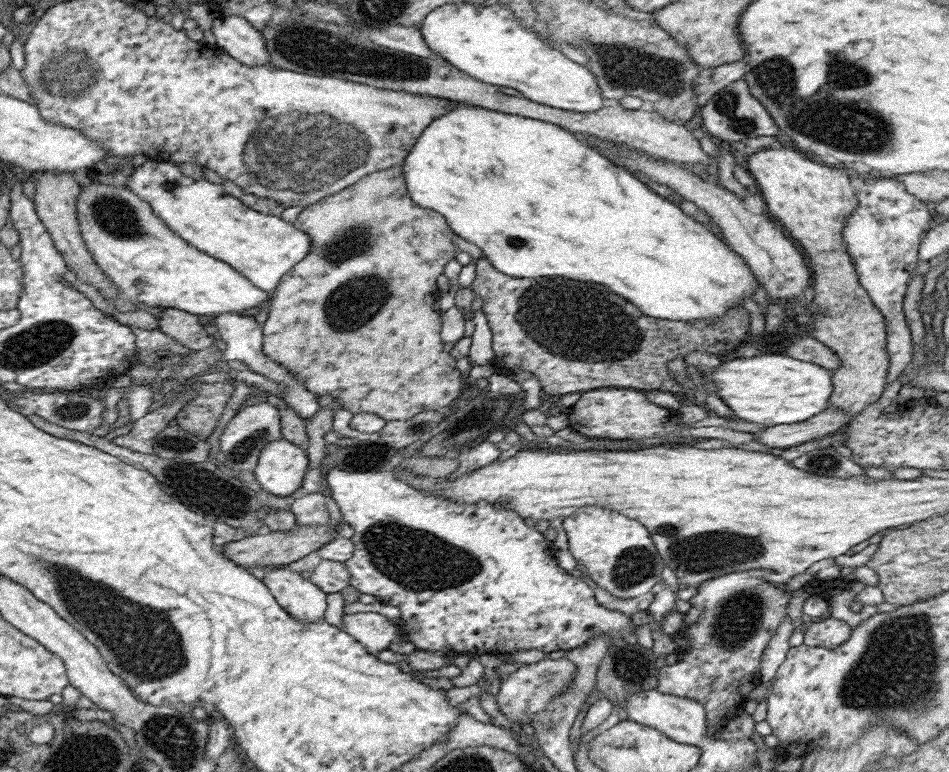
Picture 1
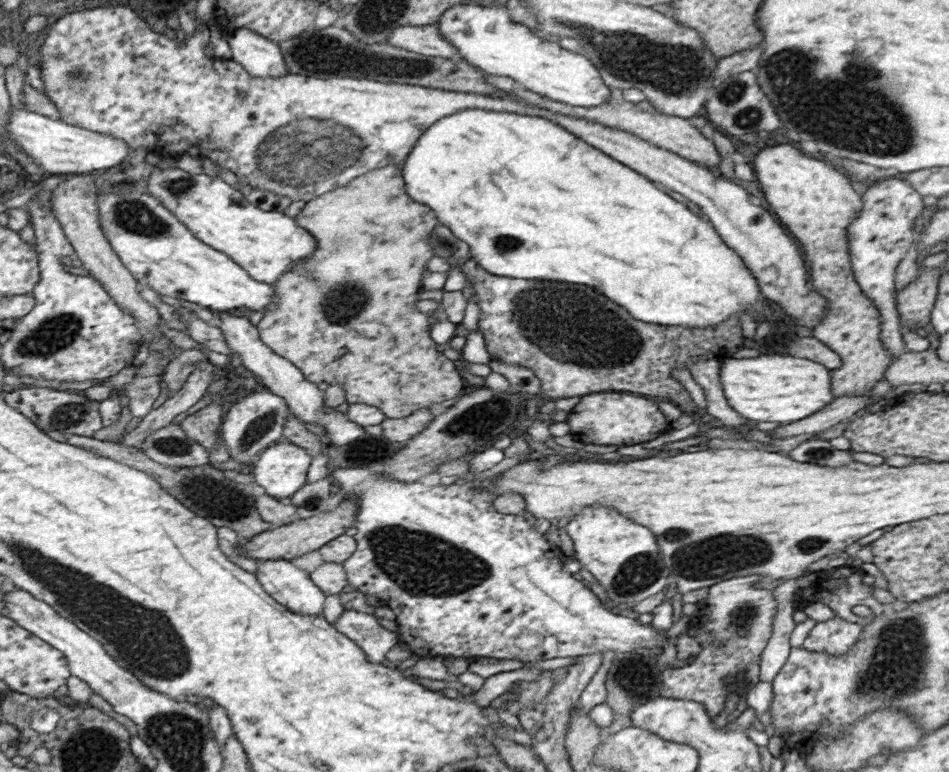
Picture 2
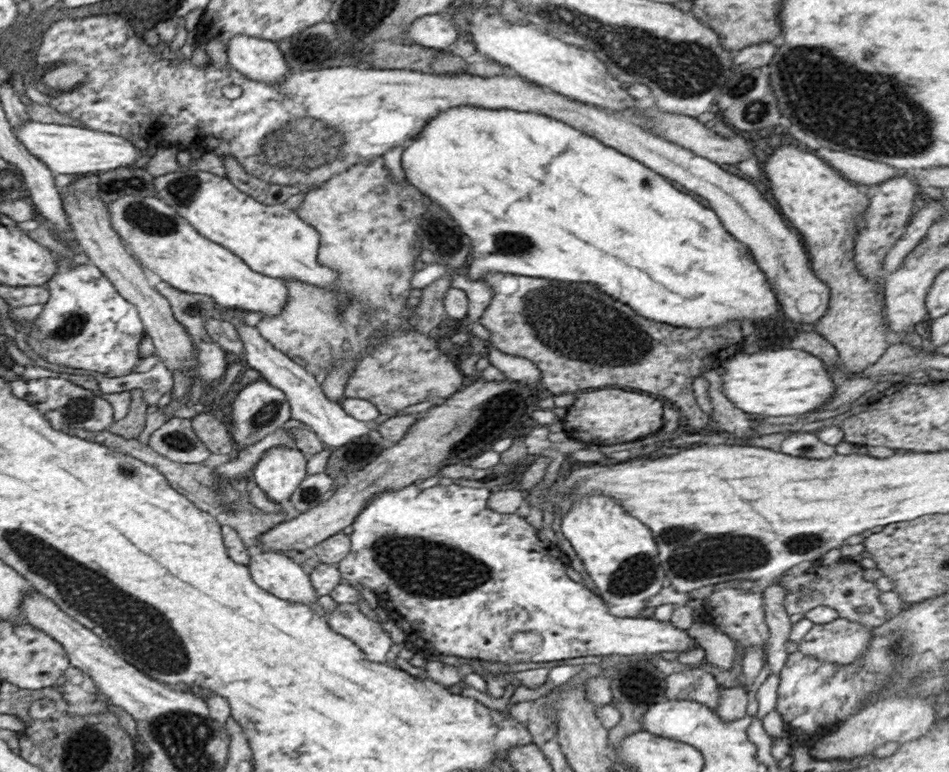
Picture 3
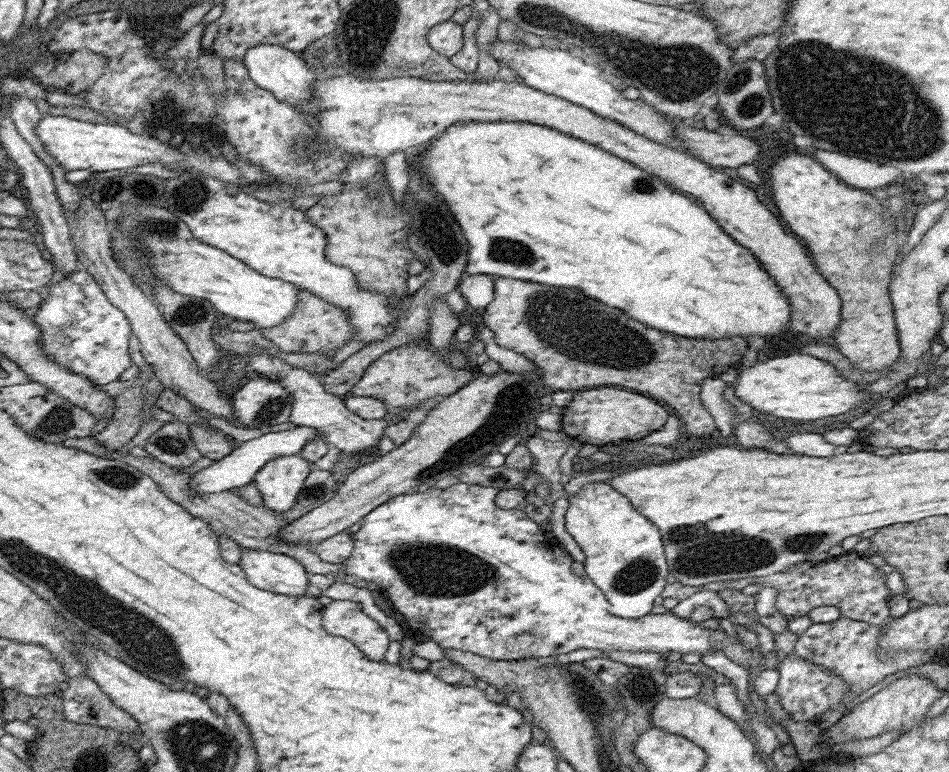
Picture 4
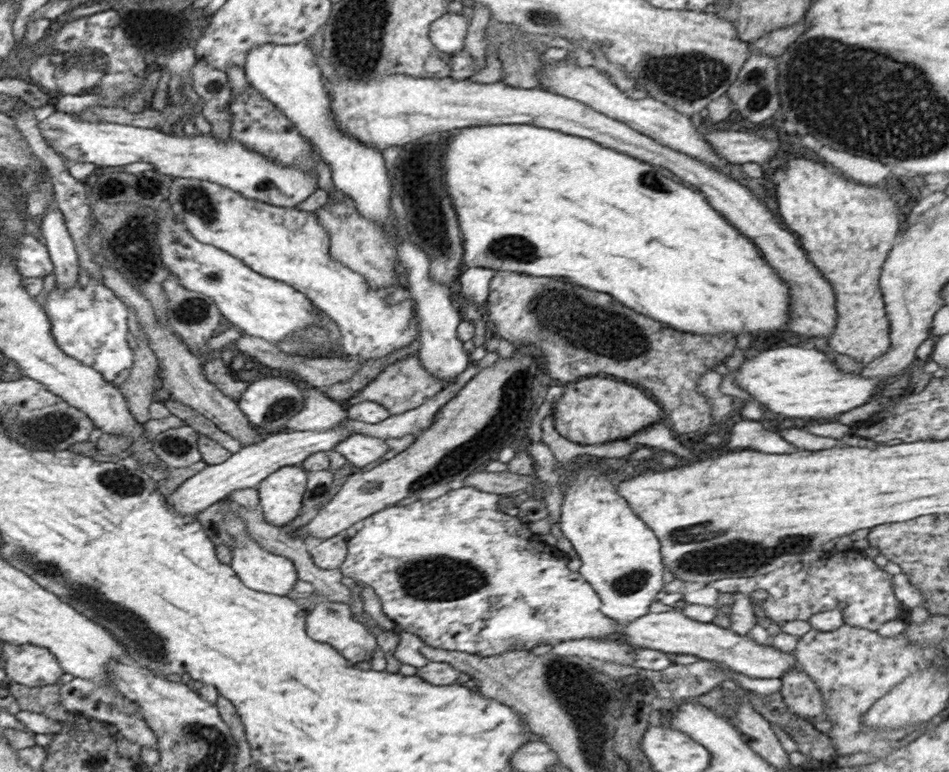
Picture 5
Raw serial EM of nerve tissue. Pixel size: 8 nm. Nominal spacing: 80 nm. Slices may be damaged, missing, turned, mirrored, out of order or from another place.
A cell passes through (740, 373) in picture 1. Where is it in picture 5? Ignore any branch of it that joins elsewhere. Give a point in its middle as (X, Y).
(798, 382)

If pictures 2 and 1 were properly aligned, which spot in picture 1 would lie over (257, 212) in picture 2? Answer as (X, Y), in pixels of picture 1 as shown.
(256, 214)

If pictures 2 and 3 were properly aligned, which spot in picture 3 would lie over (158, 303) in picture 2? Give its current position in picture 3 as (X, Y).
(166, 297)

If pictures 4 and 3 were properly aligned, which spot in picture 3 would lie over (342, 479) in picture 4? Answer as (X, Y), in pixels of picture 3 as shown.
(336, 478)

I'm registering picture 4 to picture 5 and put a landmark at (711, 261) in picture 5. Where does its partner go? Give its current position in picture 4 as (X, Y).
(719, 272)

